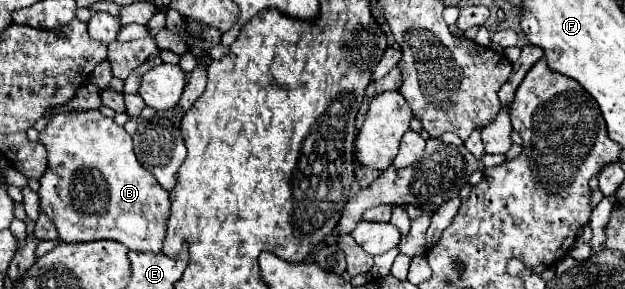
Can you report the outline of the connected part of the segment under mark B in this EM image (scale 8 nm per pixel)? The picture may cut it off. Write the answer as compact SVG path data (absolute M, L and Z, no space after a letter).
M99 111L57 113L39 133L39 143L47 151L47 169L39 179L41 211L45 211L55 223L61 241L81 243L95 239L113 239L123 243L131 251L161 251L171 205L169 193L165 189L159 189L155 177L151 177L151 173L147 173L139 165L133 153L131 135L121 125L101 115Z

